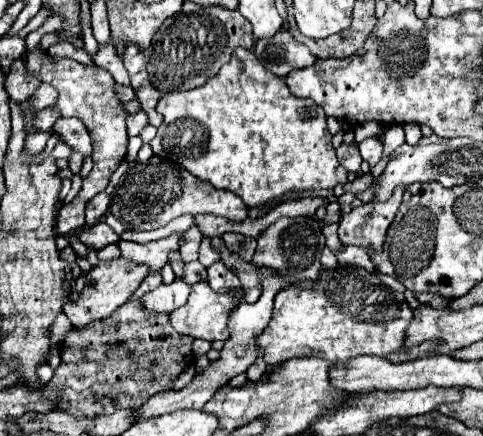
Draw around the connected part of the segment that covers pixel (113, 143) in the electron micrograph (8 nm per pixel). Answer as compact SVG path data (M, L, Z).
M39 44L31 52L27 52L25 60L27 60L27 68L31 68L31 72L39 72L43 76L43 82L51 82L57 88L57 92L59 92L59 100L55 102L57 112L61 116L75 116L75 118L83 120L83 124L87 126L89 136L93 140L93 170L83 180L83 188L79 190L75 200L61 206L61 210L57 212L57 232L65 236L65 234L77 232L85 226L85 204L93 196L97 196L99 192L105 190L105 186L109 184L109 176L125 160L127 138L129 138L125 118L129 114L125 112L119 96L113 90L115 80L105 70L101 70L97 66L83 66L83 64L75 62L73 58L51 56Z

